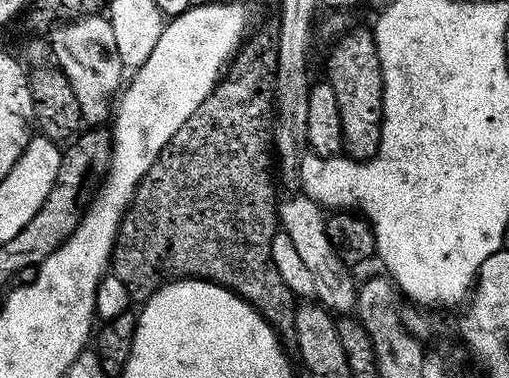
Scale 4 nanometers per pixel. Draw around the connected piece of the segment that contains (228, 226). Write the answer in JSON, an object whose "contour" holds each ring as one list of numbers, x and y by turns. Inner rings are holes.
{"contour":[[259,34,248,37,235,55,229,69,209,92,209,96,173,132,173,140,161,148,153,168,138,179,131,207,119,225,119,237,111,253,110,273,125,284,125,292,142,304,168,282,185,278,202,278,234,290,261,315,284,343,295,340,297,297,273,264,273,238,280,229,277,197,271,178,263,167,263,145,269,142,269,115,273,110,275,68,279,51,274,37]]}

